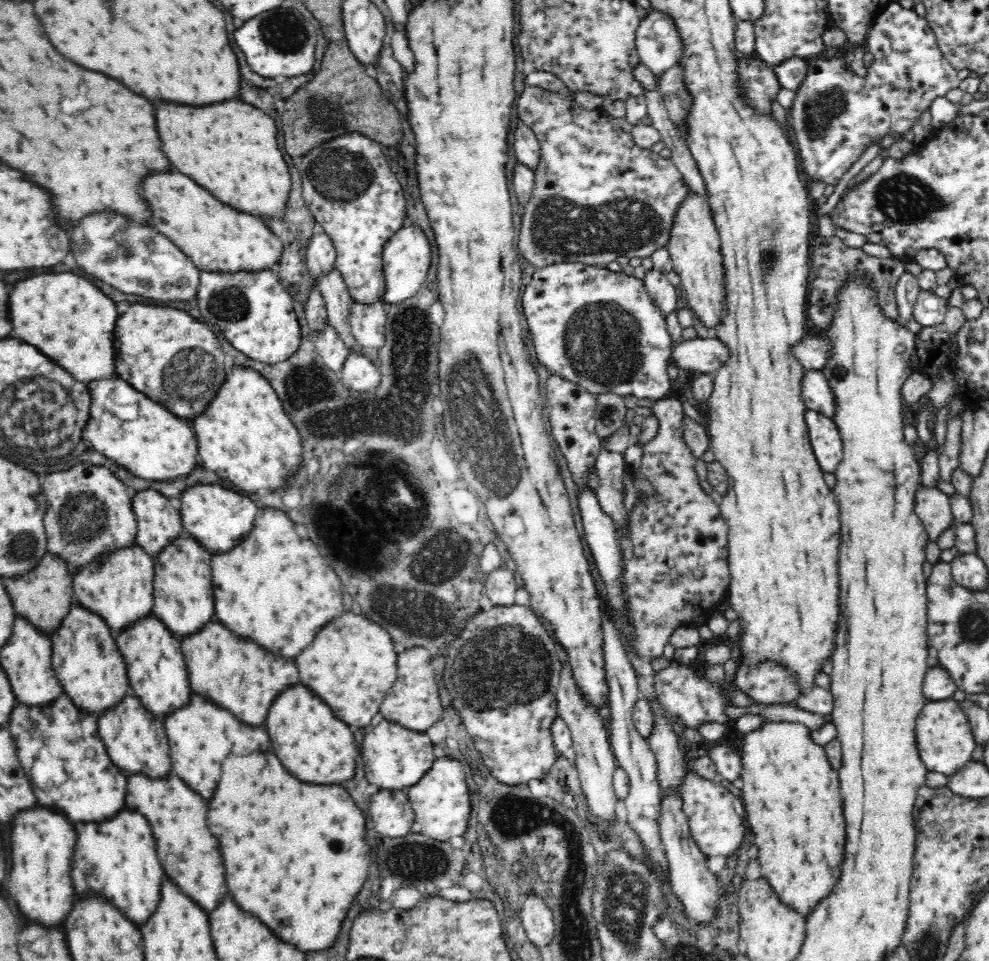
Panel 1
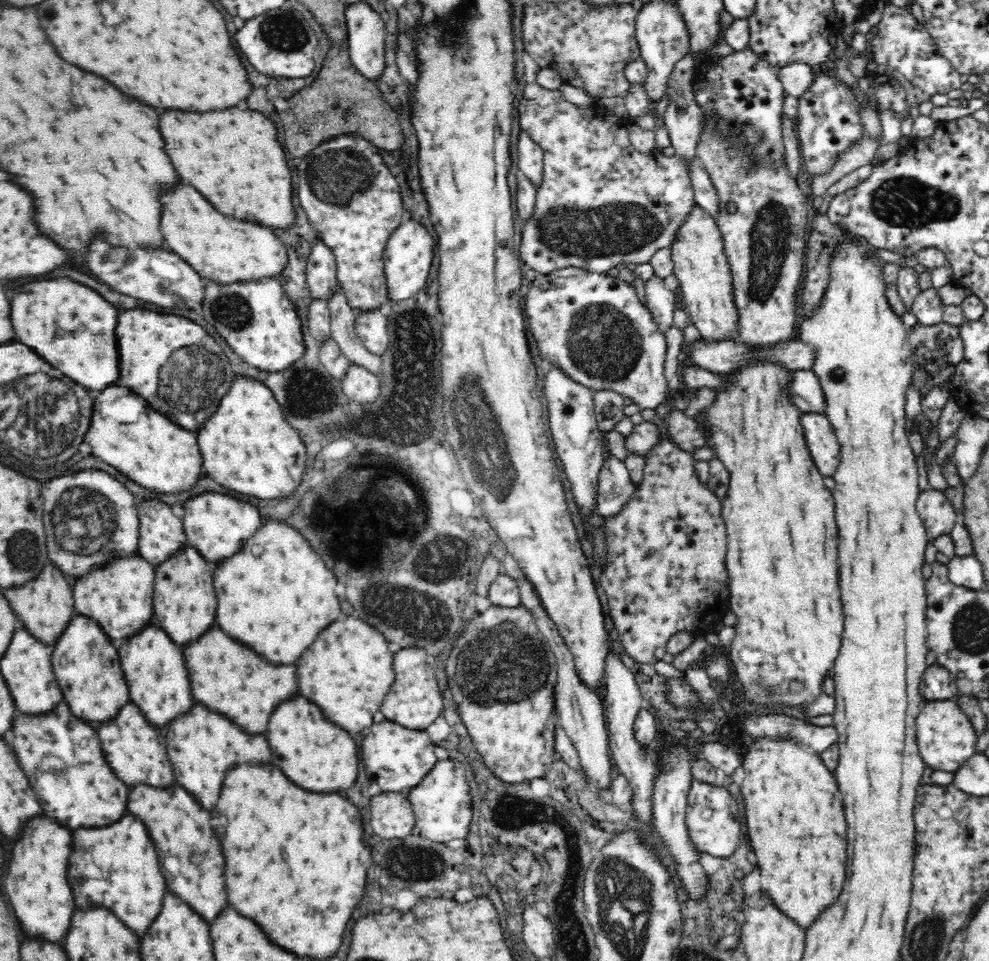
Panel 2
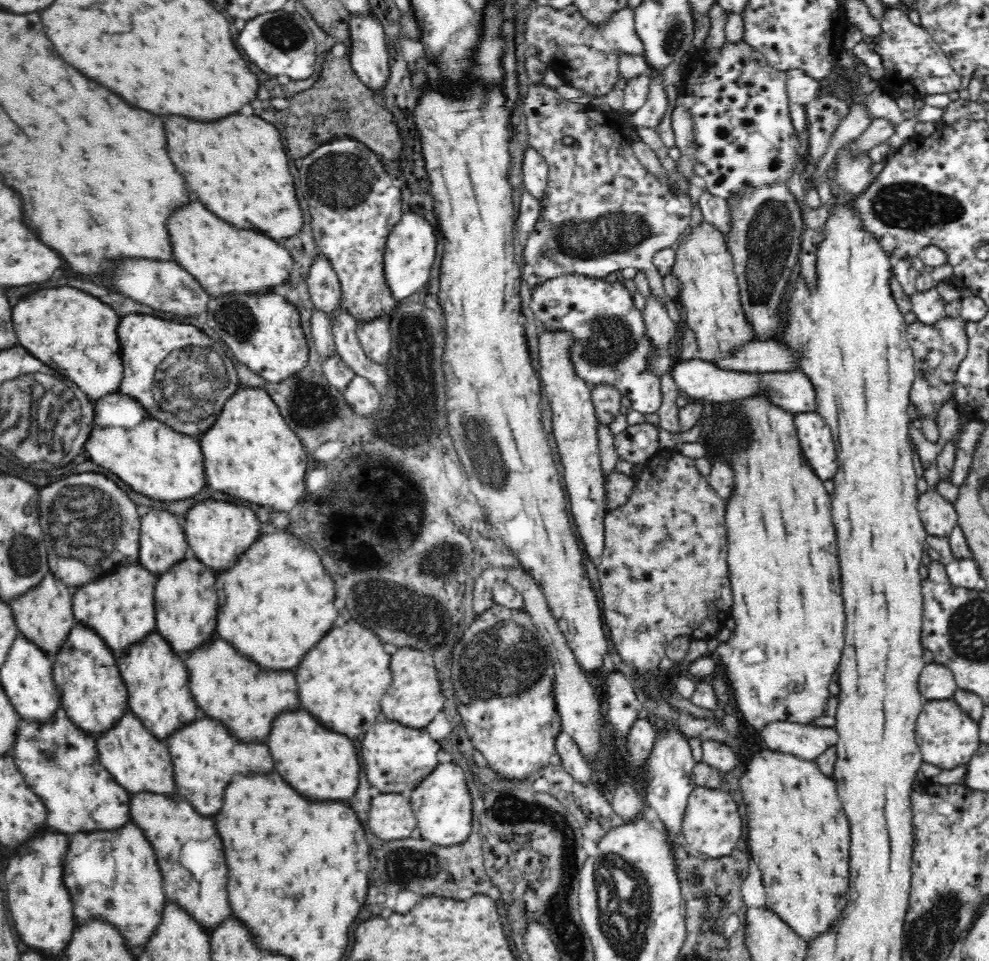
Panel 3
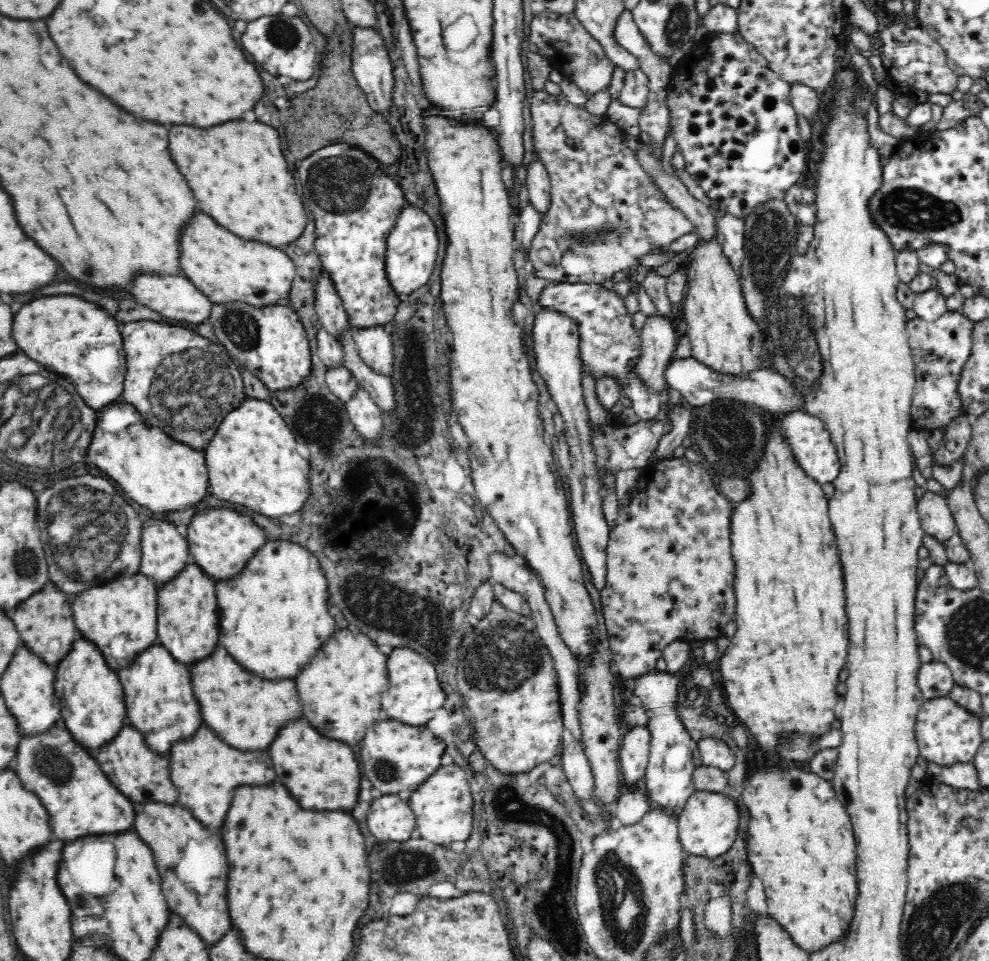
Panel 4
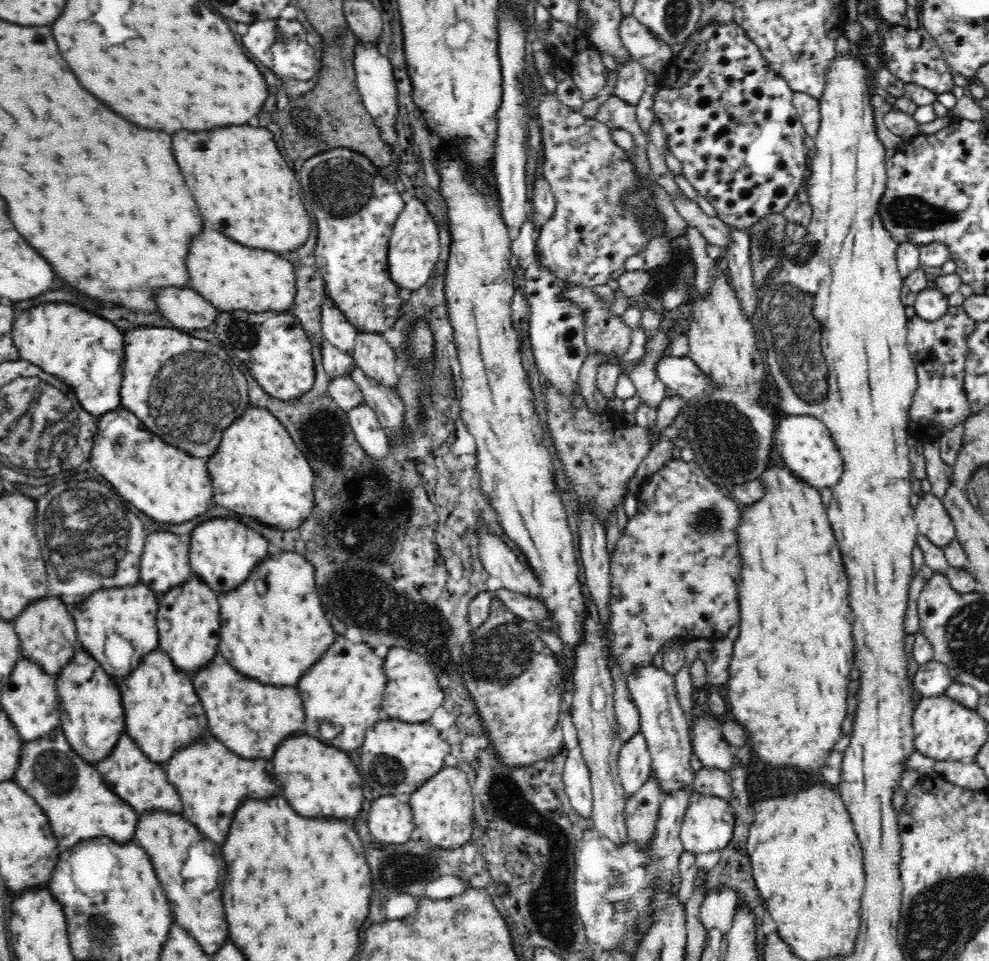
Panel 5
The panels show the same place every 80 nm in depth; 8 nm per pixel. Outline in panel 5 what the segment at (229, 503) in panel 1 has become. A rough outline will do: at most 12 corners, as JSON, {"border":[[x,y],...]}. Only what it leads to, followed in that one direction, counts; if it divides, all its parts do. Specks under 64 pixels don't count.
{"border":[[232,519],[191,534],[192,572],[218,594],[268,556],[268,541]]}

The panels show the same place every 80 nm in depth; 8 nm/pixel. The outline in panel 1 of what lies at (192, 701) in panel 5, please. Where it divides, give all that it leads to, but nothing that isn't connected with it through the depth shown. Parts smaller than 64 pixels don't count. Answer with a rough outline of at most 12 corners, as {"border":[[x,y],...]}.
{"border":[[150,614],[114,634],[130,694],[156,718],[188,704],[181,641]]}

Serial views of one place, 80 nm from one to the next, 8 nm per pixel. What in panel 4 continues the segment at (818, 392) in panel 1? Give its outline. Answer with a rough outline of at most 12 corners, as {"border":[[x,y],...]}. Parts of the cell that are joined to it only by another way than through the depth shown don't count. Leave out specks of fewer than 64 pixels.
{"border":[[690,358],[668,362],[667,386],[694,407],[720,398],[788,414],[802,391],[765,368],[734,378]]}

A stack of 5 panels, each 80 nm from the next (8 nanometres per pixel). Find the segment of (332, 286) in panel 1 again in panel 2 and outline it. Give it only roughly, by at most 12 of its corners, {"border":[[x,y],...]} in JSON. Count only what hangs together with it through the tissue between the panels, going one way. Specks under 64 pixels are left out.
{"border":[[340,288],[327,300],[331,338],[344,357],[380,377],[381,356],[358,339],[358,310]]}

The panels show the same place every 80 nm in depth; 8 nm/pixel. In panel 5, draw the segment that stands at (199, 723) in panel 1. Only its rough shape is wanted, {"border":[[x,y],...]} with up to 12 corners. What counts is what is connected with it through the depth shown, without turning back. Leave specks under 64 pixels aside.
{"border":[[198,740],[162,768],[184,818],[224,844],[246,798],[280,788],[272,762]]}

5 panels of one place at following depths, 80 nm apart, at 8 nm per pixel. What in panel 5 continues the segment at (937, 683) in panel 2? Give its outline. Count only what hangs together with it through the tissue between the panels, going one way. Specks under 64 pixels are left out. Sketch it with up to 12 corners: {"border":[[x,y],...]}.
{"border":[[934,659],[918,666],[913,686],[924,697],[944,695],[953,678]]}

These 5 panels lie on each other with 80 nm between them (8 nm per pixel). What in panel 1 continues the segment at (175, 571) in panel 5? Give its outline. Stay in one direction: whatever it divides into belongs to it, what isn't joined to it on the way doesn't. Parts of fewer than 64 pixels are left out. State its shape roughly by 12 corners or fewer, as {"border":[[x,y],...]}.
{"border":[[132,494],[136,545],[155,558],[185,534],[168,498]]}

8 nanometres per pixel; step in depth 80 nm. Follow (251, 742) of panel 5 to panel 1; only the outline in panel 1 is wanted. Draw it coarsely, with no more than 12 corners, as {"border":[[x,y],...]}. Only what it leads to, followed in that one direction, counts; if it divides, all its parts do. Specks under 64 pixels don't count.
{"border":[[210,622],[180,641],[192,690],[262,726],[294,662]]}

